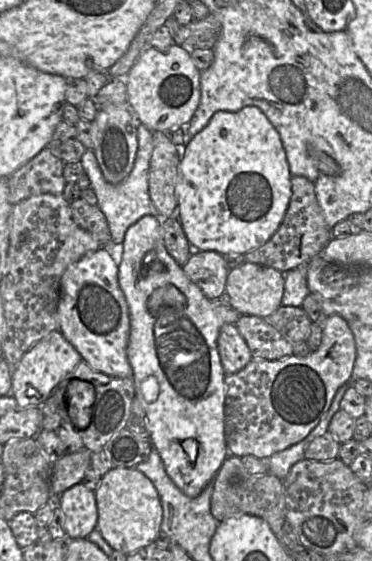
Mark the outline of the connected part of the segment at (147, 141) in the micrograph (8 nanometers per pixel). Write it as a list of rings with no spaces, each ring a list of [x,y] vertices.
[[[144,125],[137,128],[138,147],[134,166],[130,174],[120,183],[107,182],[102,174],[93,150],[86,149],[80,160],[85,173],[89,177],[90,188],[97,197],[97,206],[103,212],[111,233],[111,242],[123,243],[127,229],[145,215],[160,218],[149,195],[149,164],[153,151],[152,132]]]

